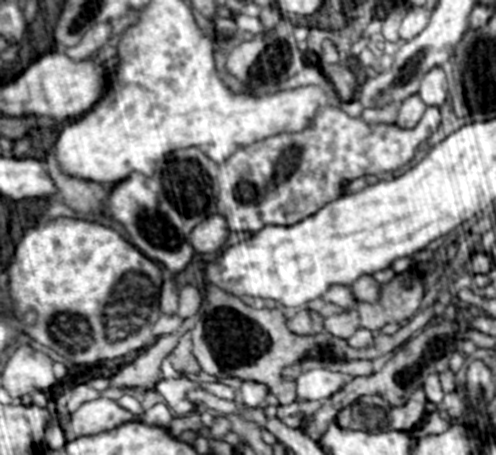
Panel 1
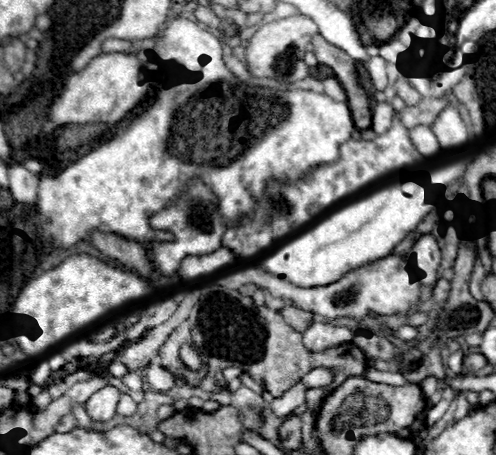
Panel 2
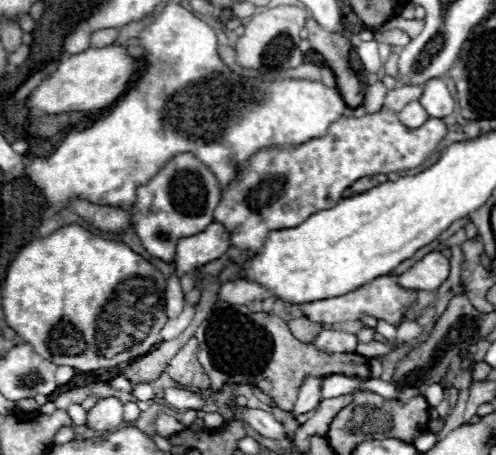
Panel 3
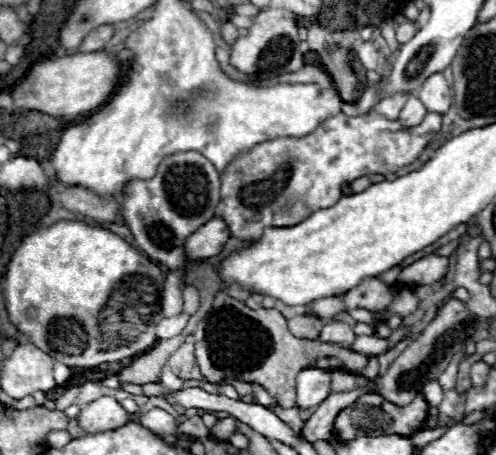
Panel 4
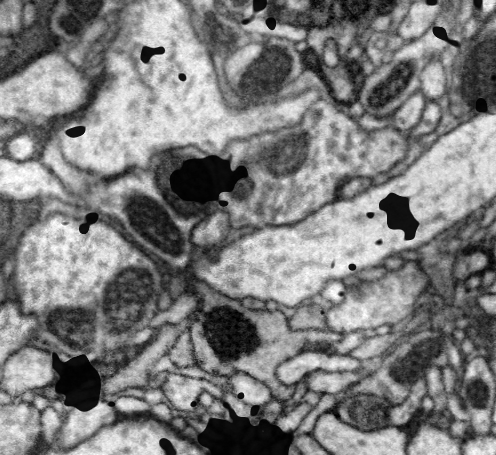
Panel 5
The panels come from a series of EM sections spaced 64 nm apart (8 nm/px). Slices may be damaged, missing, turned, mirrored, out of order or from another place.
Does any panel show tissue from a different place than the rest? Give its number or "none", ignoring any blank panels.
none

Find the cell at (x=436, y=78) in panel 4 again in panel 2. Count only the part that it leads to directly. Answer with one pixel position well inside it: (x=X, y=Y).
(x=451, y=131)

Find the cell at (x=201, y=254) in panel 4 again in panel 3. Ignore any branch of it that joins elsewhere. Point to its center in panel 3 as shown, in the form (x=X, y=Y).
(x=196, y=250)

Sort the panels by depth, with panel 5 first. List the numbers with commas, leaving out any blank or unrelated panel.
5, 1, 4, 3, 2

